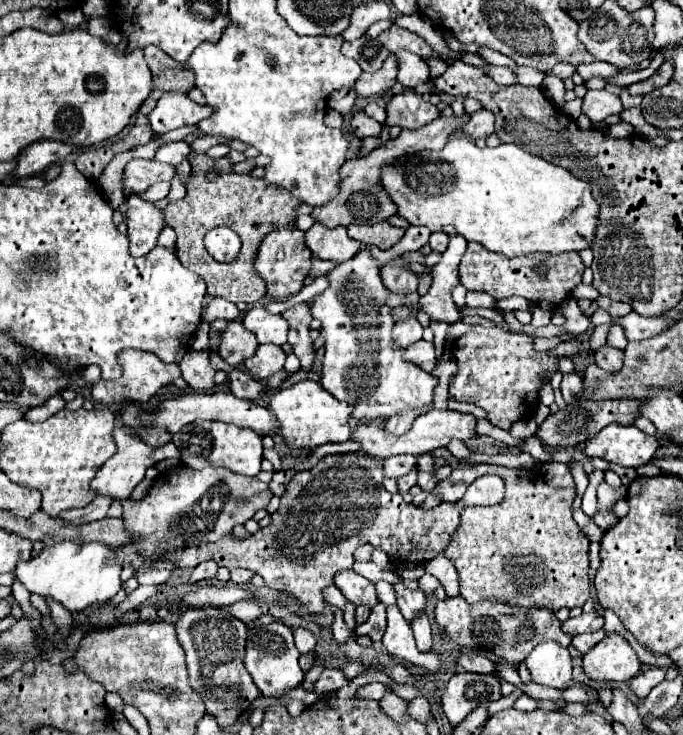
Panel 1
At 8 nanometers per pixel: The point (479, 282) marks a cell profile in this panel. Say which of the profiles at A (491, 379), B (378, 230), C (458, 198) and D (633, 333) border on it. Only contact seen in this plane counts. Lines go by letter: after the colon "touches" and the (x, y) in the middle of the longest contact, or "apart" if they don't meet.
A: apart
B: apart
C: touches (520, 254)
D: apart

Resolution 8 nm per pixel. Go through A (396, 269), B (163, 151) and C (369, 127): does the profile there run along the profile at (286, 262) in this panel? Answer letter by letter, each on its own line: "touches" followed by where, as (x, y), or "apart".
A: apart
B: apart
C: apart

